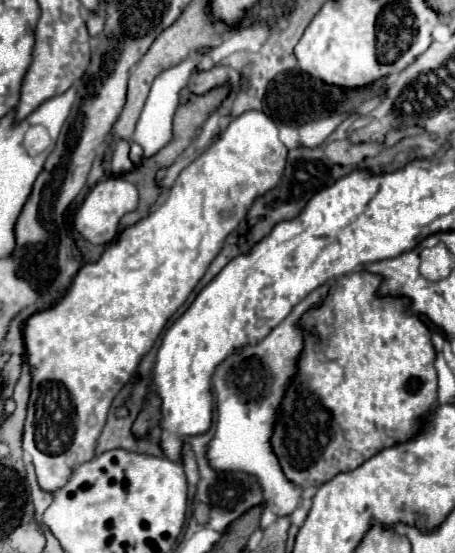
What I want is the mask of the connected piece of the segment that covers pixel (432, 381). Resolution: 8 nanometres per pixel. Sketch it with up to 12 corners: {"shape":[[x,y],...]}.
{"shape":[[380,274],[298,320],[270,438],[322,486],[418,432],[434,346]]}

